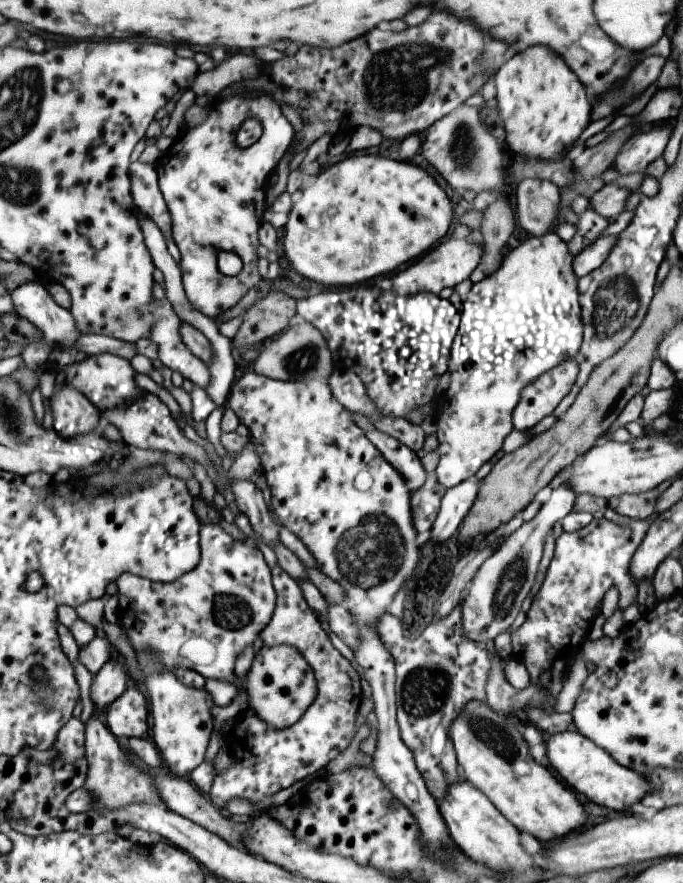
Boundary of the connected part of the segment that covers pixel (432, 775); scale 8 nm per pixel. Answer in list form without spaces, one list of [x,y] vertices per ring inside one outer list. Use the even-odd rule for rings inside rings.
[[[459,600],[459,604],[455,604],[445,618],[425,625],[421,634],[411,640],[402,634],[403,623],[390,614],[383,616],[377,626],[381,641],[389,650],[394,663],[395,715],[399,737],[403,745],[411,752],[426,790],[437,801],[443,797],[446,787],[458,778],[456,755],[448,736],[449,726],[467,702],[484,702],[484,685],[490,668],[486,644],[469,640],[462,632],[461,604],[462,600]]]

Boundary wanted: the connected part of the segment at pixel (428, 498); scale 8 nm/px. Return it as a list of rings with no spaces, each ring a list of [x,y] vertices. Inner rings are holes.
[[[427,478],[426,482],[412,492],[411,509],[413,527],[416,531],[415,543],[421,548],[430,539],[430,529],[440,508],[443,492],[437,492],[438,482],[435,478]]]

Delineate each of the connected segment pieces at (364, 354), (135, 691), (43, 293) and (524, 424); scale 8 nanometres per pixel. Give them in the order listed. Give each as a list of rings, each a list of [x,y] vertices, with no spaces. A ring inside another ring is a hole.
[[[349,288],[349,290],[343,290],[343,292],[333,292],[333,290],[327,290],[327,292],[319,292],[319,294],[311,294],[296,300],[296,314],[301,316],[303,320],[310,323],[320,334],[324,336],[327,342],[328,349],[331,350],[336,356],[349,357],[353,361],[352,371],[361,380],[363,387],[365,388],[366,396],[369,398],[370,406],[374,407],[380,413],[381,417],[390,417],[391,419],[405,419],[408,413],[420,408],[421,406],[433,404],[435,388],[437,386],[437,378],[445,372],[447,368],[447,360],[450,356],[450,347],[452,346],[453,338],[455,337],[458,325],[460,322],[459,309],[457,306],[453,308],[453,300],[442,300],[437,295],[429,292],[417,292],[413,295],[400,296],[393,294],[391,290],[387,292],[381,292],[381,290],[369,290],[369,288]]]
[[[130,683],[109,705],[103,708],[106,728],[117,740],[146,738],[147,702],[139,685]]]
[[[35,281],[10,293],[14,313],[34,325],[47,344],[75,339],[79,333],[67,309],[60,308],[45,288]]]
[[[569,360],[542,375],[522,392],[510,418],[519,432],[531,429],[542,418],[551,415],[557,404],[569,393],[577,375],[576,363]]]

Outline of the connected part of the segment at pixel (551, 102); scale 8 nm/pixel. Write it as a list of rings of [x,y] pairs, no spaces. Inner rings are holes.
[[[536,45],[516,53],[494,73],[492,80],[497,103],[494,119],[503,126],[512,157],[566,157],[572,162],[583,152],[584,145],[576,145],[564,153],[589,124],[591,106],[584,86],[554,51]]]

